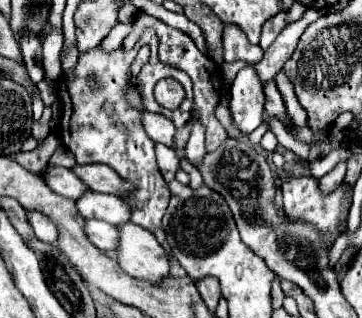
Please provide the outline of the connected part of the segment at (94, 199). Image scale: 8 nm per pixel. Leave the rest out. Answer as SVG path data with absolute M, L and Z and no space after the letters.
M86 192L78 202L78 212L88 218L98 218L114 226L122 226L130 222L130 206L124 198L112 196L112 194L98 194L98 192Z

